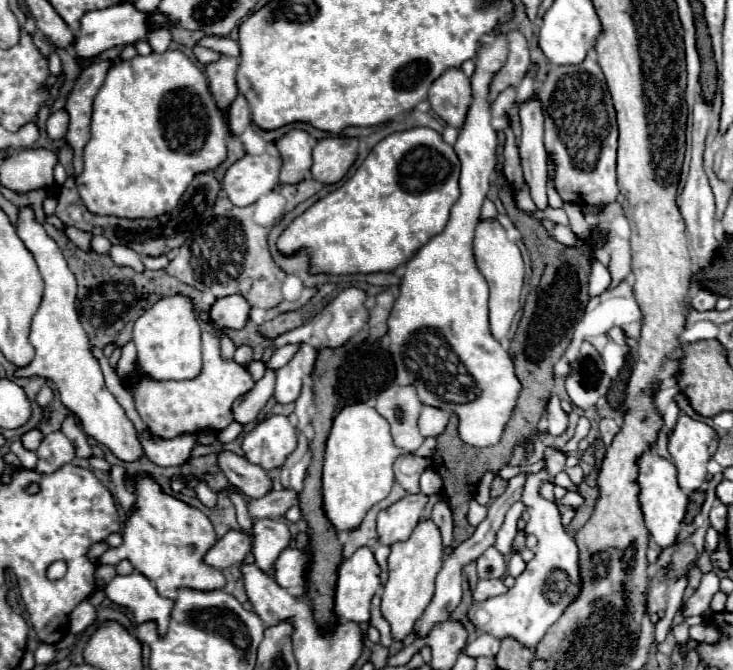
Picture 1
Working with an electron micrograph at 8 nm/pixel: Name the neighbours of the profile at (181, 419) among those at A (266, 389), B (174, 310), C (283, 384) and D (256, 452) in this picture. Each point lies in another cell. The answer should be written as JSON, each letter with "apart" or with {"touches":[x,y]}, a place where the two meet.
{"A":{"touches":[237,398]},"B":{"touches":[181,380]},"C":"apart","D":"apart"}

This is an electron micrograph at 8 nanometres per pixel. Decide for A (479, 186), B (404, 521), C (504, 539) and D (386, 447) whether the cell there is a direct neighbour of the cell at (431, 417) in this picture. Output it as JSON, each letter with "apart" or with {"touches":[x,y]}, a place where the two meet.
{"A":{"touches":[438,408]},"B":"apart","C":"apart","D":"apart"}

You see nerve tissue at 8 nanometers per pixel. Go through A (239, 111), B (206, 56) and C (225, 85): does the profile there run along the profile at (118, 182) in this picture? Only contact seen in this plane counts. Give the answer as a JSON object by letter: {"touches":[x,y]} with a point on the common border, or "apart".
{"A":{"touches":[227,124]},"B":{"touches":[195,61]},"C":{"touches":[211,92]}}

